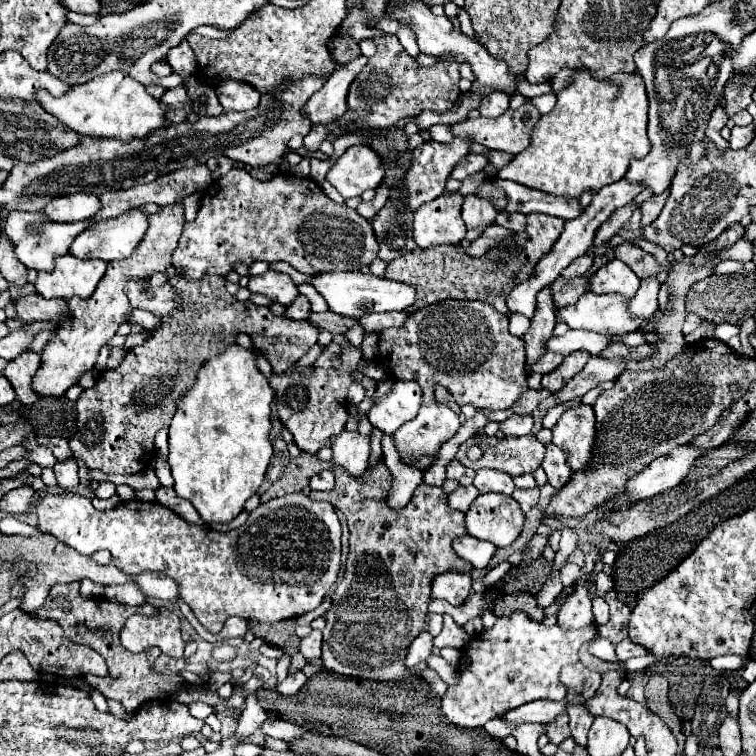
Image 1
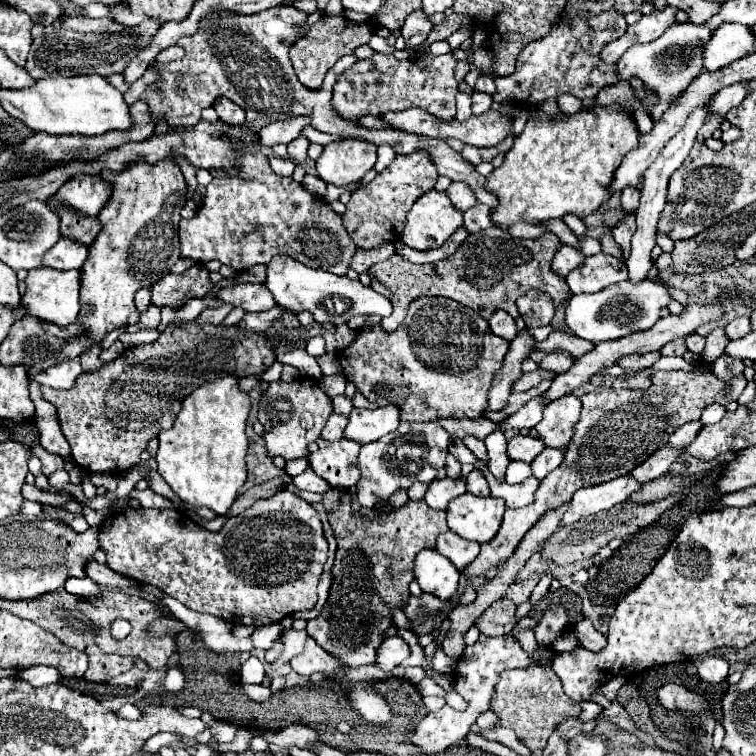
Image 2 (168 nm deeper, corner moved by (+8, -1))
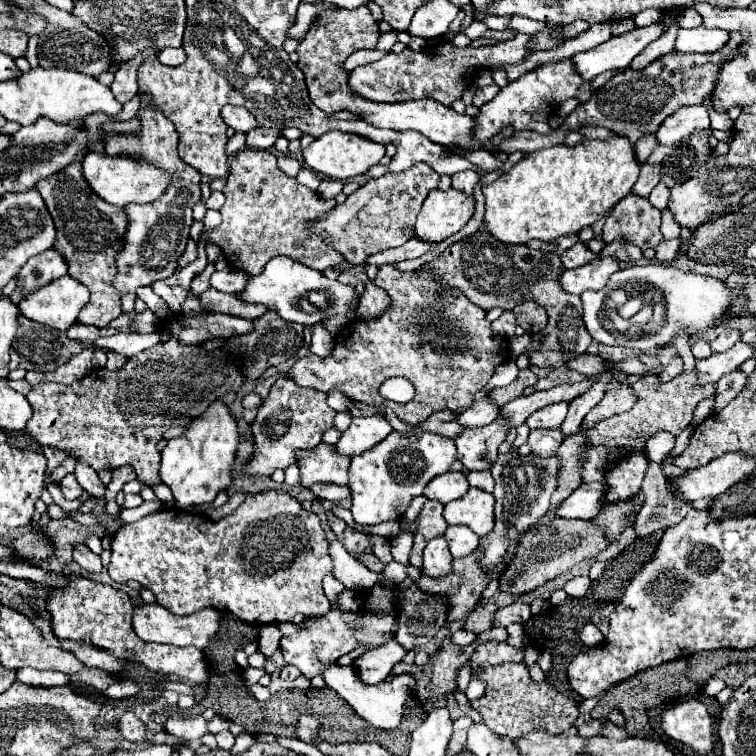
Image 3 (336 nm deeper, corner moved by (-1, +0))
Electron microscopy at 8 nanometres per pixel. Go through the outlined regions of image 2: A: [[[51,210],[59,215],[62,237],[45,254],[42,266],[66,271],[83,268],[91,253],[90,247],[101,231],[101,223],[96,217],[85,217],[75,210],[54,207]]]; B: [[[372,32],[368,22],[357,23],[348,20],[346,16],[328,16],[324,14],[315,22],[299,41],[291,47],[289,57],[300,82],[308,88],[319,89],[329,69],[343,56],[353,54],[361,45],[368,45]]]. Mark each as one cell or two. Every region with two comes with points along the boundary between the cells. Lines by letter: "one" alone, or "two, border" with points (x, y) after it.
A: two, border (62, 236), (78, 238), (89, 247)
B: one

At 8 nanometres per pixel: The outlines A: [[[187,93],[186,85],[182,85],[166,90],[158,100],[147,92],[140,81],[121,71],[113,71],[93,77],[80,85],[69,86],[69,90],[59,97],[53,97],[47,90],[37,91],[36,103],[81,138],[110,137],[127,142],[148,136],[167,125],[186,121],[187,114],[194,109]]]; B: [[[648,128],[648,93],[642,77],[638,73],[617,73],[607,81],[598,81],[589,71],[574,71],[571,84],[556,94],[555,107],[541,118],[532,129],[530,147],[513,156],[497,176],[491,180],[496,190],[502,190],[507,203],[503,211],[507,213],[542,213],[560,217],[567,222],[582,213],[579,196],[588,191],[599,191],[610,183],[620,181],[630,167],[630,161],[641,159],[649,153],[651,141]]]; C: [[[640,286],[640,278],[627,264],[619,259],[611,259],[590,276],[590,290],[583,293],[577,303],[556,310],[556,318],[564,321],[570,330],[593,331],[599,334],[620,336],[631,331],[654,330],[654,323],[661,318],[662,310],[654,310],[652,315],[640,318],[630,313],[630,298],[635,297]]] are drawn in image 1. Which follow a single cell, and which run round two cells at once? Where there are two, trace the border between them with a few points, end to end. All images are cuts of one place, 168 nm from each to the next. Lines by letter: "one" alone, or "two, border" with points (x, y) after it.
A: two, border (160, 99), (168, 109), (166, 114), (167, 124)
B: two, border (496, 177), (537, 188), (554, 196), (577, 198)
C: two, border (589, 290), (597, 293), (619, 292), (629, 299)

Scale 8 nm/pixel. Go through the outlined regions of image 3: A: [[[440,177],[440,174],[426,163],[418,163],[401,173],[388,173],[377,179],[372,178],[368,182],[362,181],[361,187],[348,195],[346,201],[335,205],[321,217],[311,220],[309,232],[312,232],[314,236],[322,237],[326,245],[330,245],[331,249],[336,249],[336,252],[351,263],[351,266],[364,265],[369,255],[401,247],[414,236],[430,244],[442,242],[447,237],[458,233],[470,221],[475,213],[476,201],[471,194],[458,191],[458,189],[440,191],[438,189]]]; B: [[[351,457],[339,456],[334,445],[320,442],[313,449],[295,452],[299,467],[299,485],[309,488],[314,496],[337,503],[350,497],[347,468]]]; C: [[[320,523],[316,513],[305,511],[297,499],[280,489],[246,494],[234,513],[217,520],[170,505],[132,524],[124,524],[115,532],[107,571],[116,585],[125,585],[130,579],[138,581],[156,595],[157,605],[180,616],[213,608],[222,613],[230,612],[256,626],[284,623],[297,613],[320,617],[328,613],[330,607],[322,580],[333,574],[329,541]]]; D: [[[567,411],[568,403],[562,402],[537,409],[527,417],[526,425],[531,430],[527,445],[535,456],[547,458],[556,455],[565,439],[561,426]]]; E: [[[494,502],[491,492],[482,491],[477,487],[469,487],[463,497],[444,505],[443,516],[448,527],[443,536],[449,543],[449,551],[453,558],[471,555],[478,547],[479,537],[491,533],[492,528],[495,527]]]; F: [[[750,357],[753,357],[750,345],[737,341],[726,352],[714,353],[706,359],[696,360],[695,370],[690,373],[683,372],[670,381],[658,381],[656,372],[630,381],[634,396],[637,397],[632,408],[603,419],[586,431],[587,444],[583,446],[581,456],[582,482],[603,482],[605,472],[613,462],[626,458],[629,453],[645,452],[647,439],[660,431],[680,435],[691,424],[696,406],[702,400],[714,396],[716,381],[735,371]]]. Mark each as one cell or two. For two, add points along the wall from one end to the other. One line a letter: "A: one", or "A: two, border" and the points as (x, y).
A: two, border (437, 188), (434, 188), (421, 202), (414, 223), (416, 235)
B: two, border (346, 484), (329, 481), (315, 482), (309, 488)
C: one
D: two, border (560, 428), (538, 427), (531, 430)
E: two, border (448, 526), (450, 524), (461, 524), (467, 526), (479, 536)
F: two, border (695, 370), (694, 381), (696, 383), (700, 385), (714, 384)

